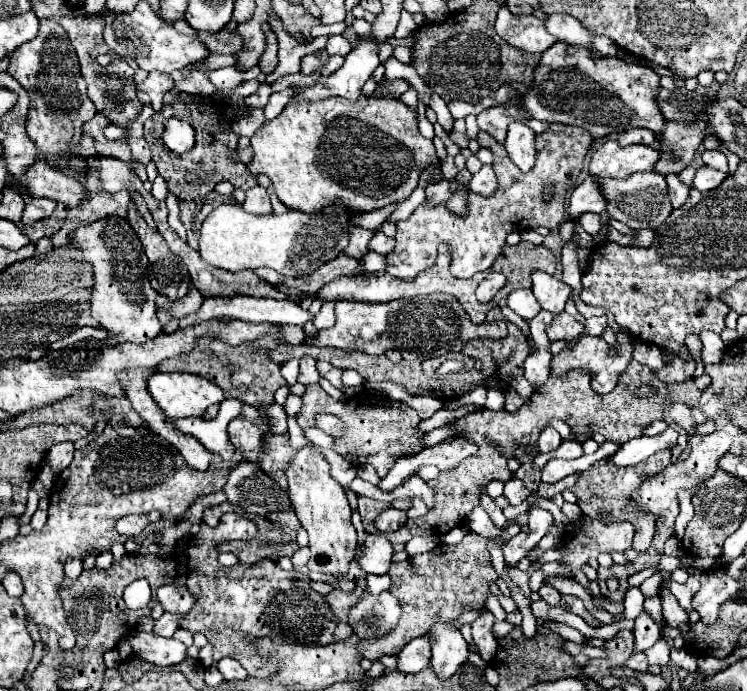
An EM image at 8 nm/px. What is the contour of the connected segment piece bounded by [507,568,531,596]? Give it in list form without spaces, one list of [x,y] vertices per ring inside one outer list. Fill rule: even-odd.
[[[511,568],[507,576],[509,576],[509,580],[511,580],[515,586],[521,588],[521,592],[523,592],[525,596],[531,594],[531,590],[529,590],[529,576],[527,576],[525,572],[521,572],[521,570],[517,570],[517,568]]]

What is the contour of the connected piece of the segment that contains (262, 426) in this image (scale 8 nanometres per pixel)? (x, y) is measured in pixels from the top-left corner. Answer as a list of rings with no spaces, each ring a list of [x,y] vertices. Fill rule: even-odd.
[[[245,406],[243,414],[235,420],[229,422],[227,426],[229,440],[233,448],[237,448],[237,458],[239,460],[249,460],[259,464],[261,452],[269,448],[265,444],[267,436],[273,434],[271,430],[271,418],[269,416],[259,416],[253,406]]]

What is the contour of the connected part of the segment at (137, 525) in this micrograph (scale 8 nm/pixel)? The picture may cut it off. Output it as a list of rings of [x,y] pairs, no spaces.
[[[151,512],[149,516],[124,516],[116,522],[115,529],[120,534],[135,538],[145,530],[147,524],[157,522],[157,520],[159,520],[159,512]]]

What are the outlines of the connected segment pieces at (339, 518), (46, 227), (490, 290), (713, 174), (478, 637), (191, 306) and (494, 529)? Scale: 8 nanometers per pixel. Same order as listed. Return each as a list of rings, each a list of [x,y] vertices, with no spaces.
[[[303,448],[293,456],[285,476],[289,480],[291,506],[301,526],[309,532],[311,558],[307,562],[307,568],[331,574],[335,578],[347,574],[349,562],[355,558],[357,532],[351,524],[351,508],[345,496],[345,488],[331,478],[329,462],[321,452],[313,448]]]
[[[55,210],[53,212],[53,216],[49,216],[49,218],[45,218],[45,220],[39,220],[37,224],[33,224],[33,226],[23,226],[21,224],[21,228],[25,230],[25,234],[29,236],[29,240],[31,242],[37,242],[39,238],[45,238],[45,236],[53,236],[59,228],[61,228],[61,214],[59,214],[59,210]]]
[[[498,272],[490,273],[478,286],[476,295],[481,303],[487,303],[504,287],[506,277]]]
[[[703,166],[697,170],[695,178],[693,178],[693,188],[701,190],[701,192],[707,192],[707,190],[713,190],[717,188],[723,180],[727,178],[727,174],[715,170],[715,168],[709,168],[709,166]]]
[[[481,610],[481,616],[473,622],[473,640],[481,652],[481,658],[487,662],[493,662],[497,656],[497,640],[491,634],[491,628],[495,624],[495,616],[489,610]]]
[[[193,288],[185,298],[177,300],[177,302],[169,302],[165,296],[159,296],[157,302],[155,302],[157,308],[159,308],[159,310],[167,310],[167,312],[171,314],[169,324],[165,324],[163,330],[175,330],[175,328],[179,328],[179,320],[181,320],[183,316],[191,314],[191,312],[197,312],[197,308],[199,308],[199,304],[201,304],[203,300],[205,300],[205,298],[203,298],[201,292],[195,290],[195,288]]]
[[[475,506],[475,508],[471,510],[471,514],[467,516],[467,526],[469,526],[473,532],[477,532],[479,536],[485,536],[485,538],[495,538],[495,536],[497,536],[497,538],[503,540],[503,544],[507,544],[507,540],[513,538],[513,536],[520,531],[517,525],[509,526],[509,530],[495,526],[493,520],[489,518],[489,514],[487,514],[481,506]]]

